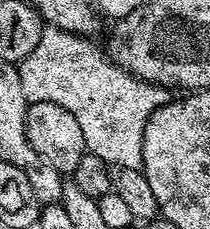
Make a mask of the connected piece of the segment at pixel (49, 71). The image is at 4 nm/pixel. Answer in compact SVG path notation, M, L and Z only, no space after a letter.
M43 29L40 40L28 56L17 63L20 88L24 88L27 103L51 102L68 108L84 132L86 149L110 166L139 169L142 165L142 136L144 124L168 101L161 86L142 82L123 70L109 57L102 58L98 50L85 46L75 35Z

